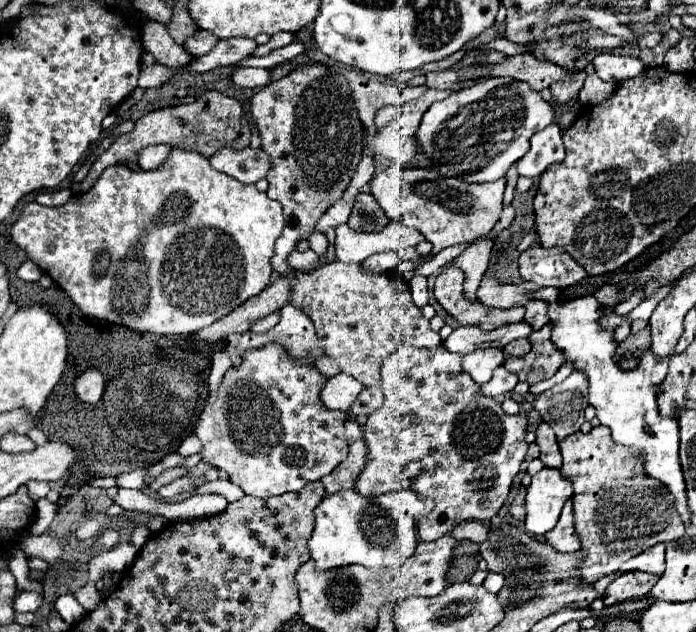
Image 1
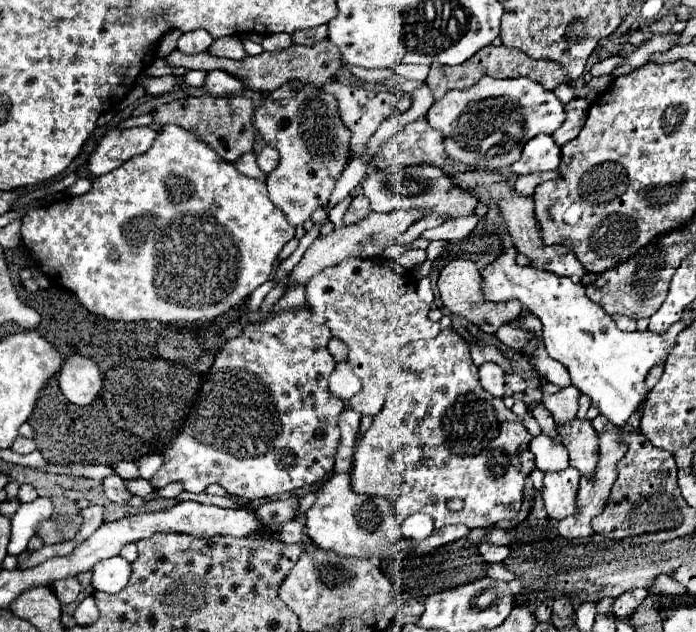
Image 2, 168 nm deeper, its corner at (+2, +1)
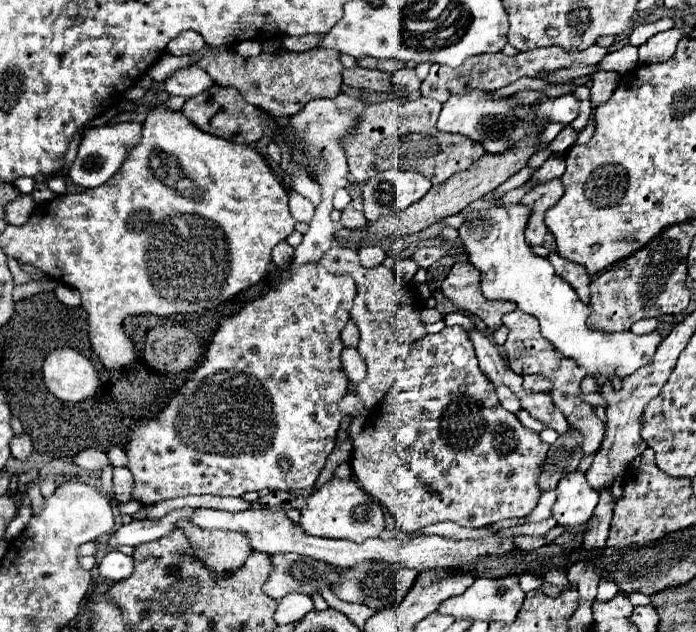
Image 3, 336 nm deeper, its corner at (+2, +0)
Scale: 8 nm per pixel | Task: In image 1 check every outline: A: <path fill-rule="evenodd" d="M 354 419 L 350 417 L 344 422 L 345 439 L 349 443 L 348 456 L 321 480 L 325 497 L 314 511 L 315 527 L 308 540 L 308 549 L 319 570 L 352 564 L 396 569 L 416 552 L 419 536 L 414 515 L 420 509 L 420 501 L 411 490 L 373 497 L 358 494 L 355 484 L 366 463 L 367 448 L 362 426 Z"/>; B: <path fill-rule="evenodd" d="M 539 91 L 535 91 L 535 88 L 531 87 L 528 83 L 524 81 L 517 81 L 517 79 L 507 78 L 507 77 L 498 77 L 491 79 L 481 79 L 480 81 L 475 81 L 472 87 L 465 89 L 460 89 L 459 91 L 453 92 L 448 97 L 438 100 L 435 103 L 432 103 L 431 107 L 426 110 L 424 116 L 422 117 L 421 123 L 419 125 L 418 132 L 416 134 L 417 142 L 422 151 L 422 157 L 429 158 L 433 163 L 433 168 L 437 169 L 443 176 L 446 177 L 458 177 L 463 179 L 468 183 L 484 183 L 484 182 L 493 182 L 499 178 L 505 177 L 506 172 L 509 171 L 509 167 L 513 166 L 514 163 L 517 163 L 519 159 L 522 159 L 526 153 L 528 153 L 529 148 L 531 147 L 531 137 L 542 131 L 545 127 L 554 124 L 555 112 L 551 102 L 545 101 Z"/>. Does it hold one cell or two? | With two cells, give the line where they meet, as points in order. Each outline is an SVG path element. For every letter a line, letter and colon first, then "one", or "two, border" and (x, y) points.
A: two, border (354, 489), (343, 488), (325, 495)
B: one

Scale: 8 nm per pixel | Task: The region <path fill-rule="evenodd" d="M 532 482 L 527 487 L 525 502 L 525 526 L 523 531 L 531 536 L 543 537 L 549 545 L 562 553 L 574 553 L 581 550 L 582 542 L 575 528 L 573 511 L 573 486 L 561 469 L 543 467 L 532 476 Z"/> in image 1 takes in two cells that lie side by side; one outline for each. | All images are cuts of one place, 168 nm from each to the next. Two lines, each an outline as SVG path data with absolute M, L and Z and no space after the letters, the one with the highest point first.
M543 467L531 480L525 498L526 516L523 531L531 536L543 537L558 523L562 508L566 501L571 500L574 489L568 478L562 475L561 469Z
M573 500L566 501L558 523L554 529L543 535L549 545L562 553L574 553L581 550L582 542L575 528Z

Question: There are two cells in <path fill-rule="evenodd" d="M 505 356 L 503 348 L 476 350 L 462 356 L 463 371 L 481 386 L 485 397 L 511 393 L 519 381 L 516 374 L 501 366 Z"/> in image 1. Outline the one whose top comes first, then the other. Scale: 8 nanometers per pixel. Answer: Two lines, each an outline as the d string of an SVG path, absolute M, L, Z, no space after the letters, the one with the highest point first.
M503 348L476 350L462 356L463 371L470 375L473 381L480 386L485 386L493 377L493 372L501 366L506 356Z
M503 366L497 367L493 372L493 377L485 386L481 386L482 394L485 397L495 398L506 393L511 393L516 387L519 379L511 371L505 369Z

